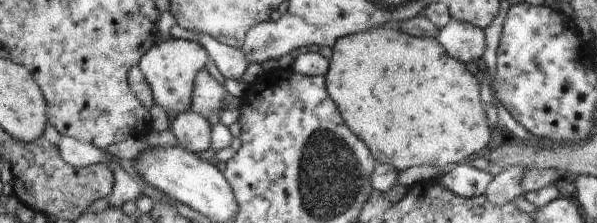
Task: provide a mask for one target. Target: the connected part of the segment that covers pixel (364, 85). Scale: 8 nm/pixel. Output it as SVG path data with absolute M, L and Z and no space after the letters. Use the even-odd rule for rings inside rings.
M381 27L341 37L332 49L333 59L329 62L327 74L324 76L327 93L337 105L344 123L371 149L372 157L377 163L391 165L398 172L412 166L425 165L447 169L460 164L463 159L479 153L489 145L492 127L487 123L488 118L481 105L480 82L467 71L466 65L461 61L448 54L445 57L445 49L434 38L419 39L397 29ZM387 87L389 97L407 105L405 113L395 113L395 125L393 103L387 103Z

